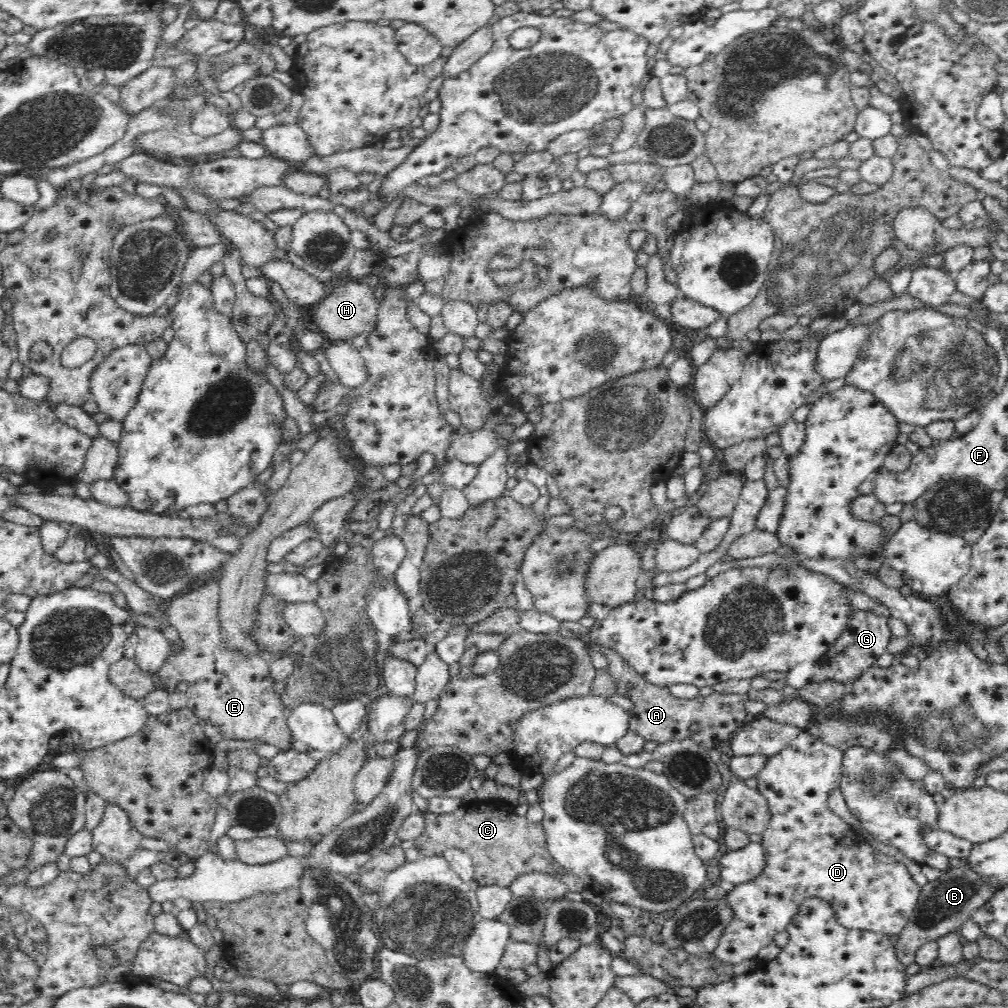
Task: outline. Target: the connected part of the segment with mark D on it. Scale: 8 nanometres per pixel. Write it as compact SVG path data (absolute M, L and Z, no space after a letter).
M802 730L800 734L794 738L794 742L792 742L790 746L767 759L766 765L762 767L761 772L756 778L758 781L757 790L768 801L770 814L772 815L770 824L768 824L766 830L762 832L762 844L767 851L767 864L760 876L757 876L754 880L750 880L750 882L735 885L734 888L727 893L726 899L728 899L728 903L732 905L734 920L730 922L730 926L726 928L726 934L720 939L720 946L718 946L716 950L713 950L714 956L718 957L718 959L728 961L728 963L738 964L744 960L756 958L758 951L761 948L774 942L773 940L776 934L783 930L787 930L787 926L795 915L798 905L801 903L801 900L804 900L806 897L822 897L822 899L830 901L832 907L834 907L835 916L838 917L838 921L840 921L842 925L846 925L848 928L866 929L886 935L899 935L902 932L902 929L909 923L910 917L918 906L921 887L914 881L914 878L912 878L910 872L908 872L908 868L899 866L894 858L890 858L887 855L884 856L884 854L876 852L876 850L874 850L869 844L865 844L864 841L862 842L857 831L847 824L840 816L836 815L836 813L830 809L830 806L828 806L828 798L830 798L830 794L832 794L834 790L838 790L838 788L841 789L843 776L845 774L845 770L842 769L844 761L844 751L823 742L805 730Z

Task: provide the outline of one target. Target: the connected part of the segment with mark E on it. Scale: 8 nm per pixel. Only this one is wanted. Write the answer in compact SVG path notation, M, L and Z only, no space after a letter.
M216 573L210 574L210 576L206 577L204 580L199 581L189 589L180 592L180 594L173 596L170 600L163 603L163 615L167 618L169 625L174 626L174 628L178 630L180 638L184 641L184 650L178 652L178 654L172 653L166 659L166 664L164 664L157 673L162 677L162 690L176 689L176 686L180 681L188 682L189 688L187 694L190 702L186 707L189 710L192 710L194 714L199 718L202 718L206 723L218 727L224 739L230 739L234 743L238 741L260 741L269 744L270 746L276 746L276 748L279 748L281 752L286 751L287 749L293 749L295 748L295 744L293 743L290 728L287 726L290 711L281 701L281 694L278 694L278 692L274 690L275 680L274 677L272 677L272 673L270 673L271 658L261 654L256 655L256 653L248 653L242 651L242 649L236 649L236 647L232 647L232 645L224 639L224 635L222 635L222 625L220 625L220 615L218 615L218 612L220 612L220 609L218 608L220 602L220 585L218 577L219 575Z

